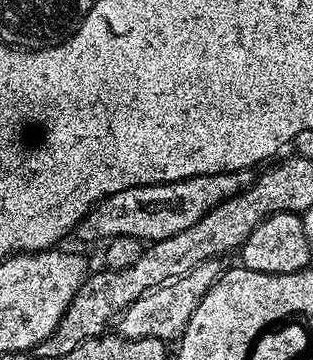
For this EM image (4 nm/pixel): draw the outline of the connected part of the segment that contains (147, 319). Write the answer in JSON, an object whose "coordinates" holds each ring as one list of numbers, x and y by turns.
{"coordinates":[[221,259,200,262,200,266,196,266,188,274,161,284,159,288,153,288,151,292,132,302,132,306,128,306,116,321,117,335,125,336,127,340,156,338,163,342,177,341,184,334,192,314,196,314,196,306,200,306,204,294,208,294,211,286,217,284,224,271,222,263]]}

